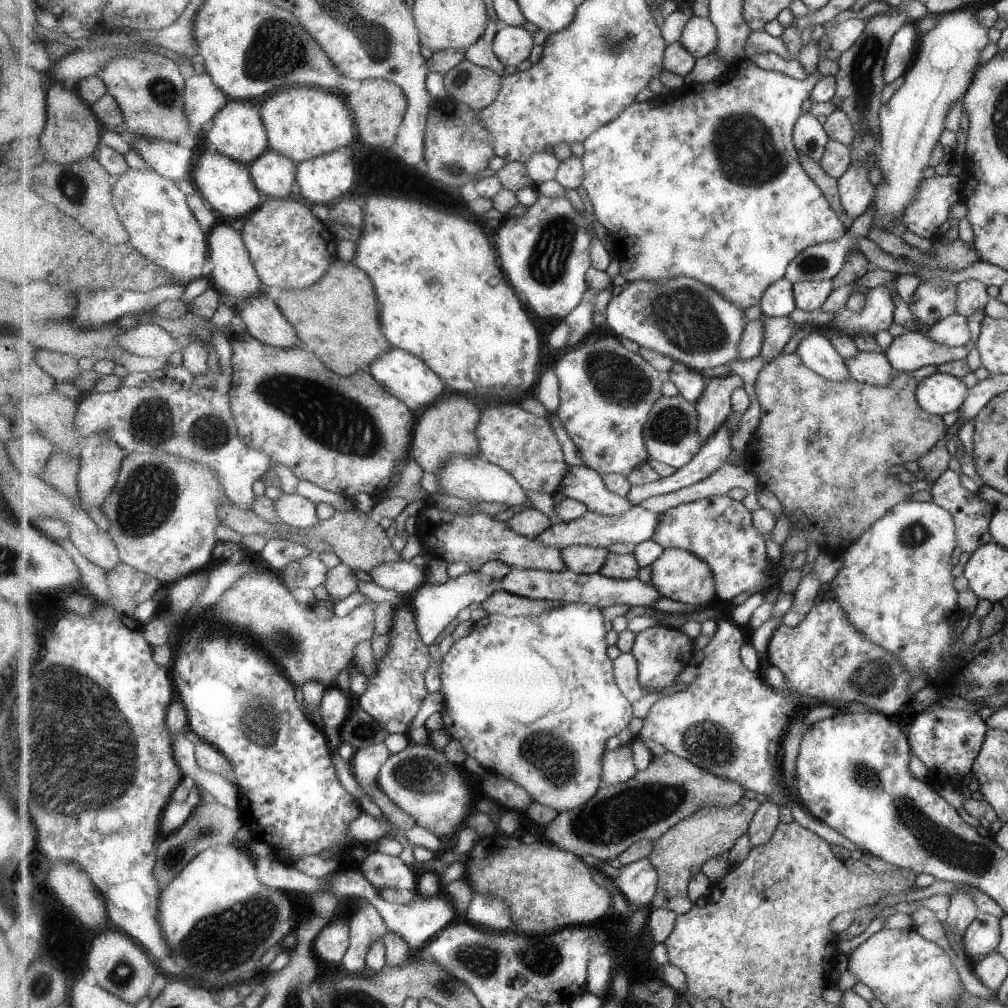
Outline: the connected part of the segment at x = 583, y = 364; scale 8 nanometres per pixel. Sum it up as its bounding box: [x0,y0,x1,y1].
[556,336,664,476]

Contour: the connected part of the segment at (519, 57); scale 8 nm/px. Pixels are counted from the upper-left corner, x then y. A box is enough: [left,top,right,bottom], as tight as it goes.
[494,25,533,67]

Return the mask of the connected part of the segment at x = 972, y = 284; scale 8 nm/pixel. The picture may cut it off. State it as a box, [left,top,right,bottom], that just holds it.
[955,279,988,318]

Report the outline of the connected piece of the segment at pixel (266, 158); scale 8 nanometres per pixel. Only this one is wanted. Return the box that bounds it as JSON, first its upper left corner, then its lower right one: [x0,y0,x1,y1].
[249,149,299,199]

